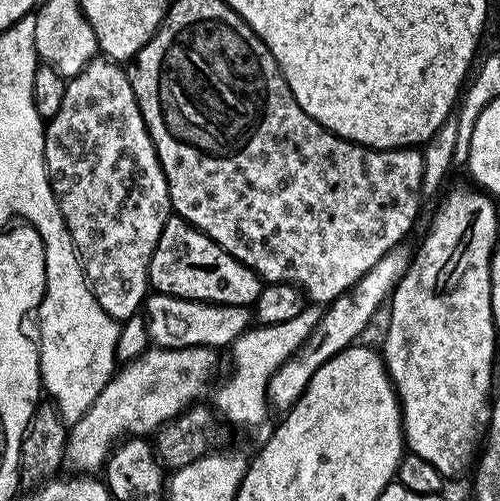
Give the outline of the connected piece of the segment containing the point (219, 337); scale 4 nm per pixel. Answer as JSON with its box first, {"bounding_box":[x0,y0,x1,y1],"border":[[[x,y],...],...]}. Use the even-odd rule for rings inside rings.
{"bounding_box":[144,294,252,348],"border":[[[151,294],[144,303],[144,318],[150,338],[157,346],[229,348],[247,331],[252,323],[250,307],[223,303],[200,303],[197,299],[181,299],[175,295]],[[251,319],[251,320],[250,320]]]}

